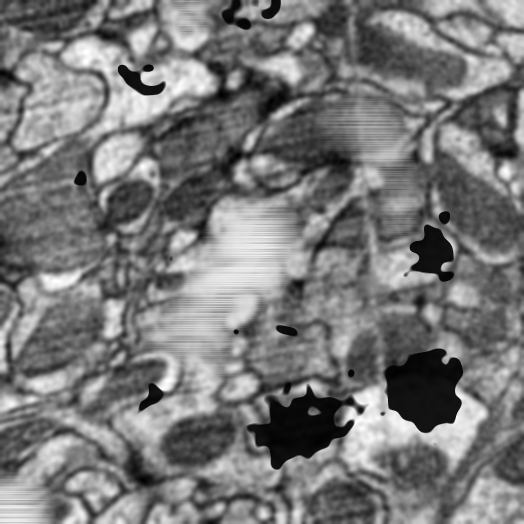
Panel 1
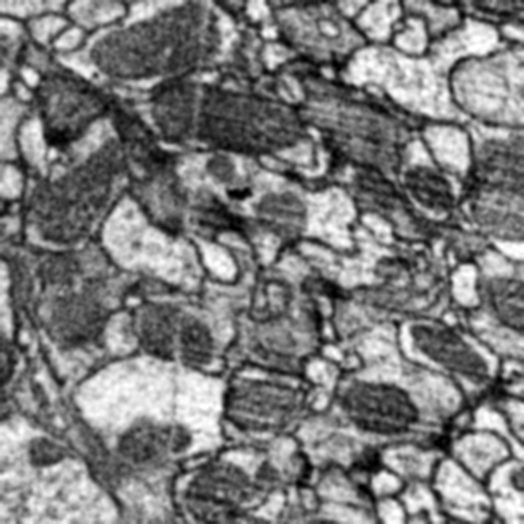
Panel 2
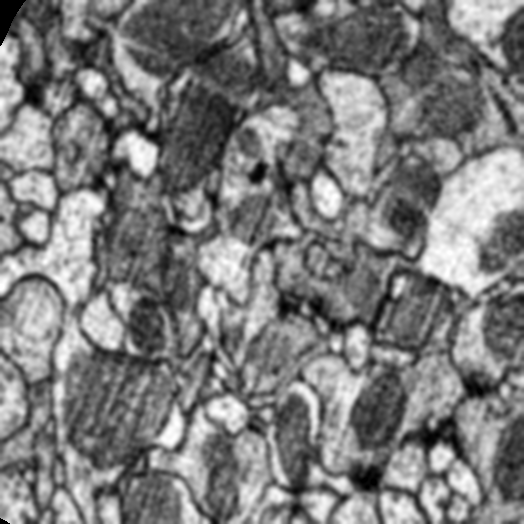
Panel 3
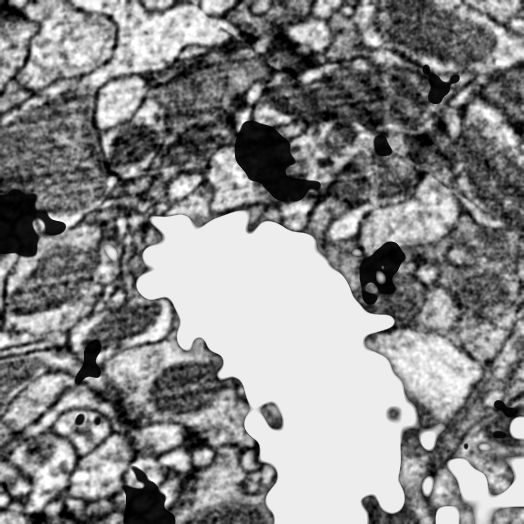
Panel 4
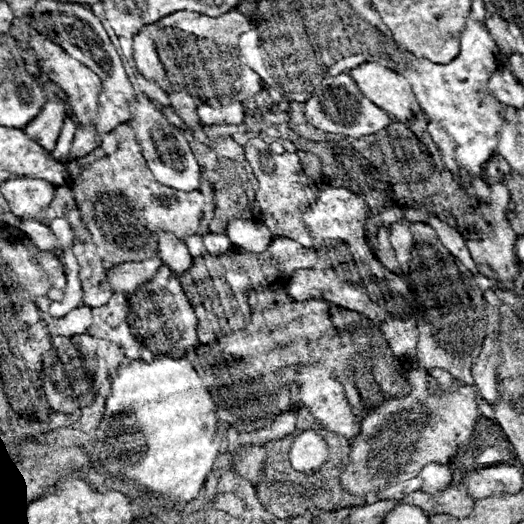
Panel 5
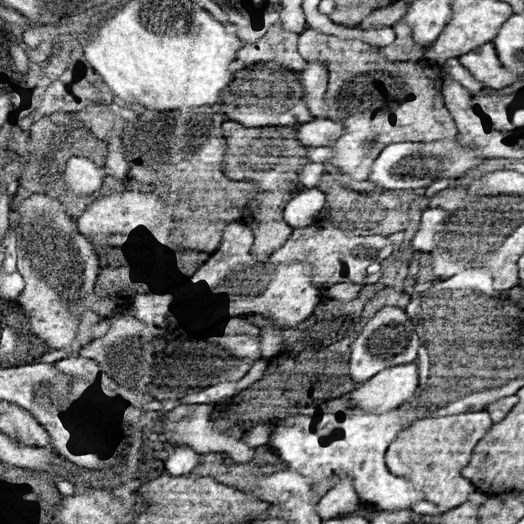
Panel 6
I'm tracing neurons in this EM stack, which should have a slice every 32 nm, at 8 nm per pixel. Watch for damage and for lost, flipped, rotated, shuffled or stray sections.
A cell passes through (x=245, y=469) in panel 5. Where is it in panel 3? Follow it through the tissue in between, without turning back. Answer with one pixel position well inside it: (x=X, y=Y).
(x=446, y=156)

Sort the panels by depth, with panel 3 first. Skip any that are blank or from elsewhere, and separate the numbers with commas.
3, 2, 4, 1, 6, 5

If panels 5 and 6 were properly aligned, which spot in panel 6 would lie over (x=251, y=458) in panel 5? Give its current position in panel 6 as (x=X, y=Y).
(x=97, y=123)

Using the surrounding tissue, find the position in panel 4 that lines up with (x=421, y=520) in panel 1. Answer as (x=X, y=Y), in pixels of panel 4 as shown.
(x=409, y=477)

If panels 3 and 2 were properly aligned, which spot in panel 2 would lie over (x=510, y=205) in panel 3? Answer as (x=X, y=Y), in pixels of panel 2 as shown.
(x=126, y=421)

